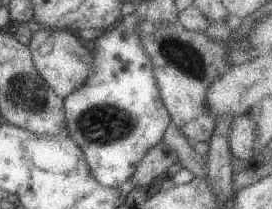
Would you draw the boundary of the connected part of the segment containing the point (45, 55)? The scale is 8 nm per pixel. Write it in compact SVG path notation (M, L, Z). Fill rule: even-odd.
M42 28L32 33L29 48L34 65L55 94L62 99L80 87L90 73L94 56L81 43L82 39L77 34L67 30Z

